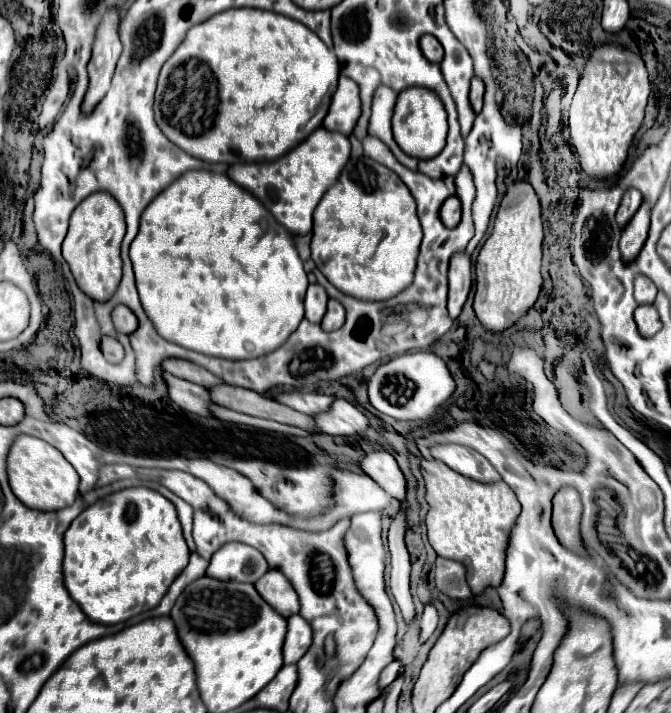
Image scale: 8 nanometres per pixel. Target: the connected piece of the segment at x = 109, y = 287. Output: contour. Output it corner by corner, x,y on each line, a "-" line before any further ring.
109,192
89,194
71,214
69,232
63,242
63,256
71,266
71,272
79,288
93,300
107,300
113,296
121,280
121,240
125,236
125,214
119,202

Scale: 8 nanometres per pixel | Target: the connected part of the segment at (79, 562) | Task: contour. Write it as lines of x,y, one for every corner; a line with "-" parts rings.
125,488
85,508
67,528
64,545
64,584
85,616
97,624
119,624
155,608
189,562
189,548
175,506
149,488

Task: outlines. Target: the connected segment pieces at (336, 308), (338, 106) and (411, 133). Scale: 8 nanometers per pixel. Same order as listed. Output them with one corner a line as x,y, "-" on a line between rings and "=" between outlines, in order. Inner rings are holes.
329,300
327,304
327,312
321,320
321,328
325,332
331,332
331,330
337,330
343,326
343,320
345,320
345,310
343,306
337,302
337,300
=
341,76
337,92
333,94
331,108
323,120
323,128
349,136
357,126
359,114
361,114
359,86
347,76
=
409,88
397,96
393,114
393,136
399,148
419,160
431,160
441,154
447,138
447,112
435,92
427,88

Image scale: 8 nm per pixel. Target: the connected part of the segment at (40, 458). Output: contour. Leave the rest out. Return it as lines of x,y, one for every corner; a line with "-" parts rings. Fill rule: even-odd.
27,434
17,436
7,456
7,474
9,474
9,484
11,484
13,494
27,508
53,512
53,510
71,506
77,498
77,490
79,490
77,472
51,444
35,436
27,436

